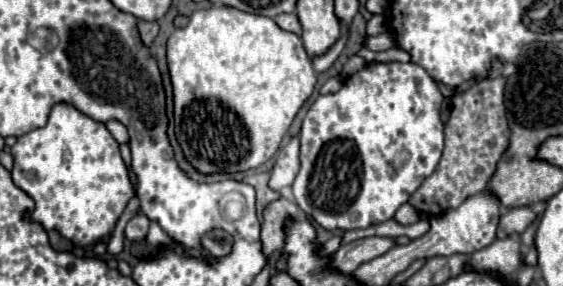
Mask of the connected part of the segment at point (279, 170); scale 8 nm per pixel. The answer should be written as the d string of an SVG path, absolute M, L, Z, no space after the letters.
M293 135L285 147L279 149L275 167L271 171L269 187L281 191L283 187L293 185L295 175L299 171L299 135Z

